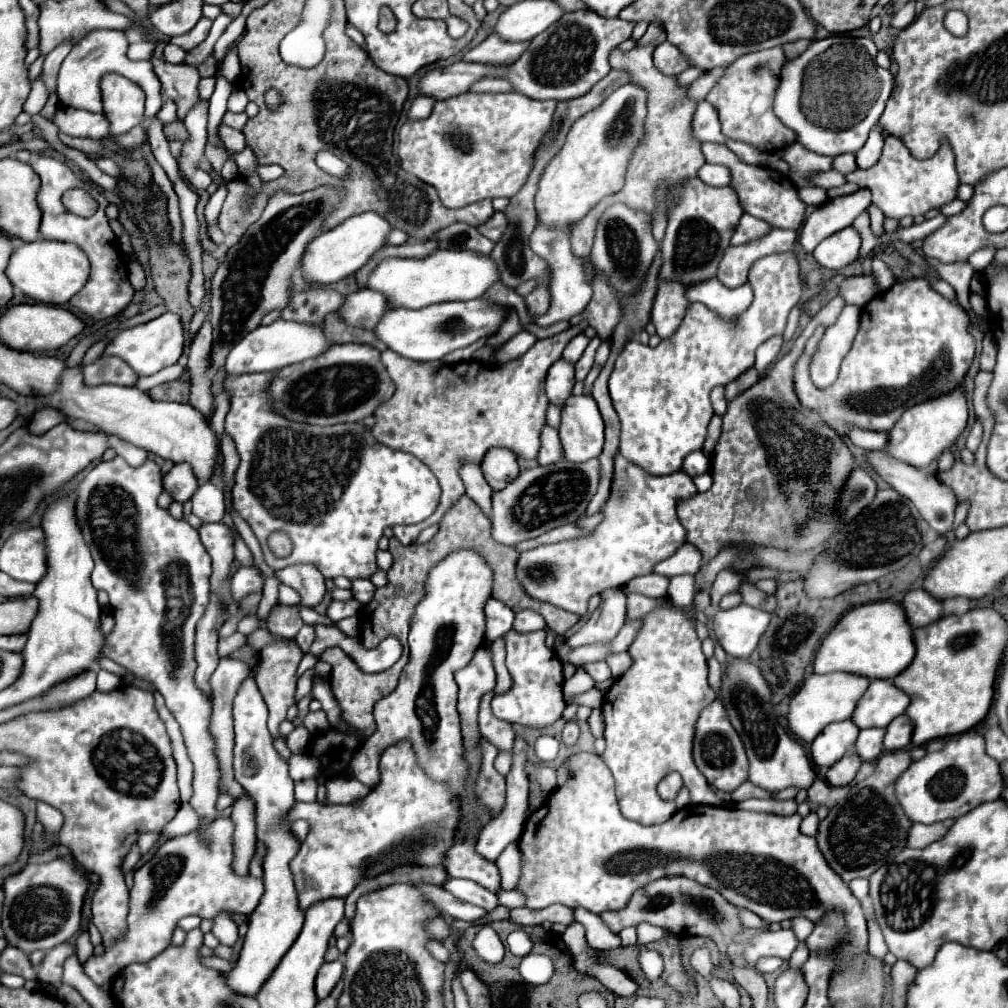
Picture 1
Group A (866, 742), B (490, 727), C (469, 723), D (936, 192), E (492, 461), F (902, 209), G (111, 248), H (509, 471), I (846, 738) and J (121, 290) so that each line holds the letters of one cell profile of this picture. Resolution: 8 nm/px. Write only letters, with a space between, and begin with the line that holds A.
A
B
C
D F
E H
G J
I

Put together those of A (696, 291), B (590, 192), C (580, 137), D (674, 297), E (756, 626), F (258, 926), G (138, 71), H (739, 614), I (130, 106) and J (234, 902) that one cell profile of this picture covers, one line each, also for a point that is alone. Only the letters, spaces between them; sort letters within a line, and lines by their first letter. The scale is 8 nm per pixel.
A
B C
D
E H
F
G
I
J

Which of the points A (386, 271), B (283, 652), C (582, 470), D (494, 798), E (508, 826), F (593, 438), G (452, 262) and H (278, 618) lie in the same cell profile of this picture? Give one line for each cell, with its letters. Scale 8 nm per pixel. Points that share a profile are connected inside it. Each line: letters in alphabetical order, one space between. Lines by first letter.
A G
B
C
D
E
F
H

